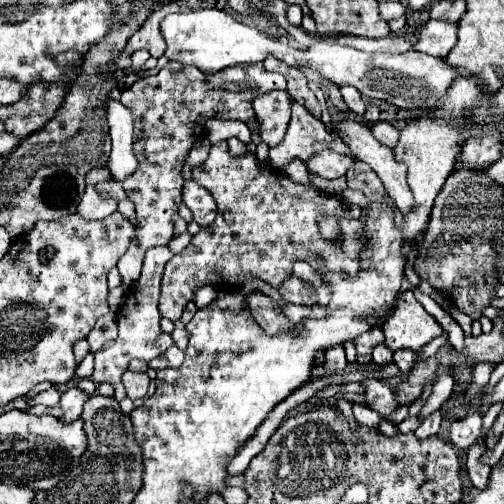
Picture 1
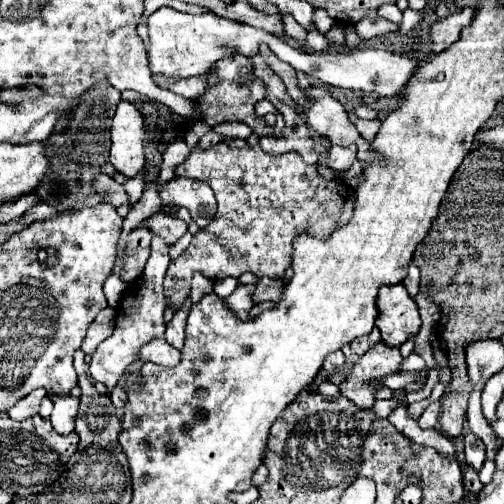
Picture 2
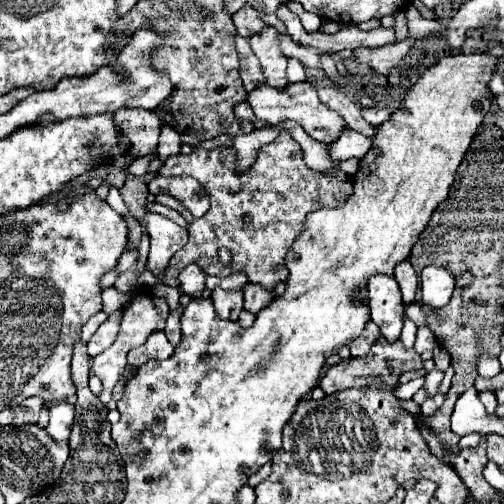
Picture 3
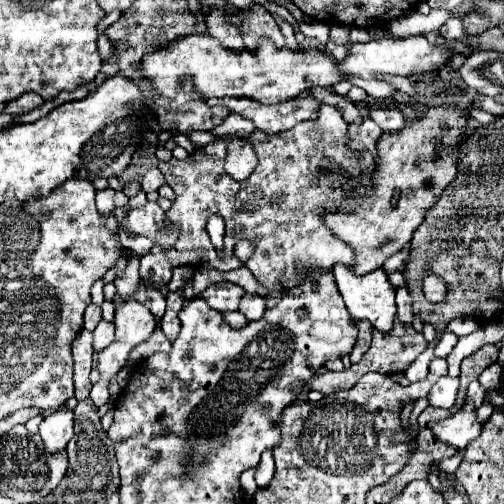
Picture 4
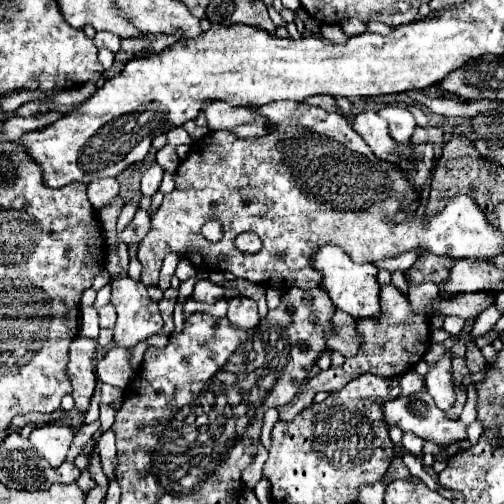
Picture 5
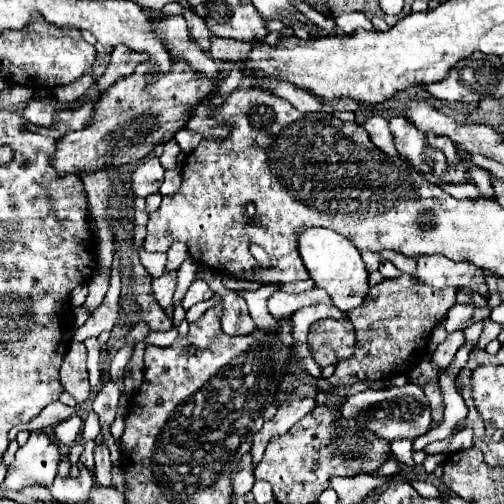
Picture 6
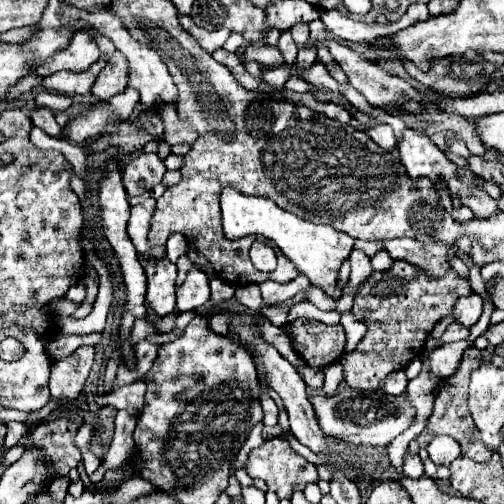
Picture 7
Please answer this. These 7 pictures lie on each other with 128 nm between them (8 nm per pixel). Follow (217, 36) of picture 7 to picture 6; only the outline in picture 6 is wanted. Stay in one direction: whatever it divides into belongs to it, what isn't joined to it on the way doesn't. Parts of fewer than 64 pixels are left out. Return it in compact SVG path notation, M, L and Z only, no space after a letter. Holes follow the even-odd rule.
M172 4L170 8L162 8L160 12L164 12L164 14L182 14L182 16L186 18L190 36L192 36L194 40L198 40L198 44L200 44L200 48L204 48L204 52L210 50L210 46L212 46L212 34L210 34L210 30L206 28L204 20L200 20L200 16L196 16L190 8L184 8L184 6L180 6L180 4Z

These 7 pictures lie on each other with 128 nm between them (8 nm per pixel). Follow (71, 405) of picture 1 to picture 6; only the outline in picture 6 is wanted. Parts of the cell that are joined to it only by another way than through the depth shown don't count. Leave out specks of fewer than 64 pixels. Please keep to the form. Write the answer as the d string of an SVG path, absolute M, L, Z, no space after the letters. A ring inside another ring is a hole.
M30 434L26 446L18 448L6 472L2 490L20 492L26 486L52 486L60 462L58 446L46 434Z

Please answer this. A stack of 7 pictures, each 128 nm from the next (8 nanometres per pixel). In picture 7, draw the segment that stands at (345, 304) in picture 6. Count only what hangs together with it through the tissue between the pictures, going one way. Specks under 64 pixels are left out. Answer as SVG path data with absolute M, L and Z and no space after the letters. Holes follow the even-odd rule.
M230 186L222 188L220 208L222 208L222 228L228 240L236 240L236 238L250 236L250 234L266 236L282 250L282 254L298 268L300 274L308 276L312 286L322 288L334 300L340 298L342 290L336 288L336 276L338 276L338 268L342 260L348 258L350 250L354 248L352 236L340 230L334 230L332 226L326 226L326 224L312 224L308 220L302 220L296 214L282 210L276 202L268 198L244 196L242 192L236 192Z

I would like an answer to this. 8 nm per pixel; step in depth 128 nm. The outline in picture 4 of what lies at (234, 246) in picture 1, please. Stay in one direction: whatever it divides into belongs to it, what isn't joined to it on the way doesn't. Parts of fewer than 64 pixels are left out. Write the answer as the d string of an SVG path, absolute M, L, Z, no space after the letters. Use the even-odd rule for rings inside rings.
M320 104L316 120L300 122L274 136L254 130L242 140L250 144L258 156L256 170L242 182L236 182L224 170L228 154L226 138L216 138L214 142L196 148L186 160L172 158L158 164L168 186L176 194L166 212L166 224L172 224L178 230L178 238L172 248L164 250L152 246L152 250L140 258L140 280L146 286L166 286L172 276L168 262L174 268L192 266L196 270L206 266L218 270L240 268L242 262L234 256L234 244L240 238L256 242L256 252L244 266L270 292L296 288L296 284L304 282L306 274L312 276L330 270L336 262L346 266L354 264L356 254L352 252L352 246L328 232L324 216L340 206L346 210L352 206L352 200L364 200L370 192L370 184L364 184L364 174L374 174L376 160L364 148L352 150L348 144L348 124L342 114L334 106ZM210 214L220 214L226 222L222 258L206 234L206 220Z

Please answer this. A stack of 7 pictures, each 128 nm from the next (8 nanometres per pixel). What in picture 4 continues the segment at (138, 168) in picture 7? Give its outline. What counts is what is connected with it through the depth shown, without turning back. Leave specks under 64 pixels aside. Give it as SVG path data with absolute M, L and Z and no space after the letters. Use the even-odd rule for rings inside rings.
M150 168L150 170L144 174L144 178L142 178L142 190L144 190L144 192L158 190L164 182L166 182L166 180L164 180L162 172L160 172L158 168Z

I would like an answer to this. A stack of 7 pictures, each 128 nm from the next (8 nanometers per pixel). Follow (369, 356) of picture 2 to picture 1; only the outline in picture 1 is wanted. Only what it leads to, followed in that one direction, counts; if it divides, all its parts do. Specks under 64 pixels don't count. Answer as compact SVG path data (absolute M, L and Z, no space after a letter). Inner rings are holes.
M384 344L376 346L374 348L374 364L376 366L384 366L384 364L390 364L392 362L392 350L386 348Z

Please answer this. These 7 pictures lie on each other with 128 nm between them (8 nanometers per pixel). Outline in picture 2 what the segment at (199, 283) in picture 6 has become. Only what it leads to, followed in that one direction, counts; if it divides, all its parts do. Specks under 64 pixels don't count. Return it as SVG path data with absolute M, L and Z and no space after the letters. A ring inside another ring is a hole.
M254 284L248 286L238 286L230 298L224 298L224 304L228 310L232 310L240 320L246 320L248 310L254 306L252 304L252 292L254 292Z

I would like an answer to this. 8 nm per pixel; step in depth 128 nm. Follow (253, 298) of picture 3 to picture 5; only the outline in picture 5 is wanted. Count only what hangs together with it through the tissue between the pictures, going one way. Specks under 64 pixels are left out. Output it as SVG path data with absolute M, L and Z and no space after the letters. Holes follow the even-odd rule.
M236 296L236 298L232 298L228 302L228 314L226 314L226 318L230 320L232 326L236 326L240 330L254 328L260 322L256 302L250 300L250 298L244 298L244 296Z

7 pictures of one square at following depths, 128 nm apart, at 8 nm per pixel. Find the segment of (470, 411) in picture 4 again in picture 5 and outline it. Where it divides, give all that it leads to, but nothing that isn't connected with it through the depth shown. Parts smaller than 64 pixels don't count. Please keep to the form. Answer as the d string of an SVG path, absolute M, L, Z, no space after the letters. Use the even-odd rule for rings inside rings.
M420 390L418 394L398 396L394 400L388 400L382 404L382 412L384 412L384 420L388 426L398 426L402 432L412 432L420 436L422 440L436 442L438 446L446 442L460 442L466 438L466 426L460 424L458 420L448 420L444 412L434 404L432 396L426 390Z

